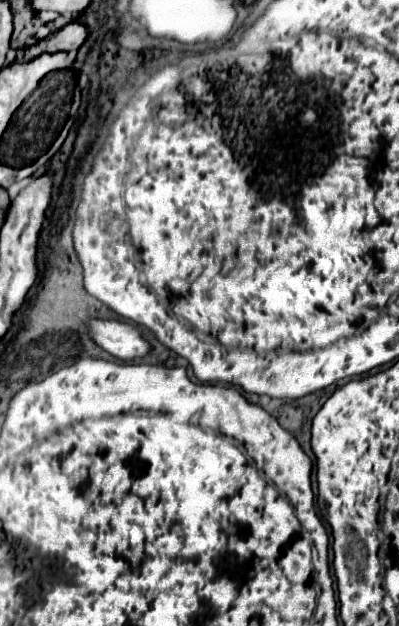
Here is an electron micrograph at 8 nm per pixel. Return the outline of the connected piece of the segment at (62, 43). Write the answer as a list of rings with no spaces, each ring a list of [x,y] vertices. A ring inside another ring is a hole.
[[[70,22],[68,26],[64,26],[54,38],[48,36],[40,42],[36,42],[32,48],[26,48],[26,50],[18,50],[16,54],[16,60],[24,62],[24,60],[32,60],[34,56],[38,56],[40,52],[60,52],[60,50],[66,50],[66,52],[72,52],[72,50],[78,50],[90,36],[90,30],[82,24],[82,22]]]

